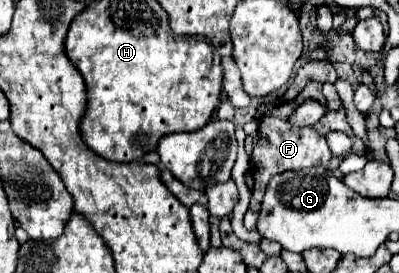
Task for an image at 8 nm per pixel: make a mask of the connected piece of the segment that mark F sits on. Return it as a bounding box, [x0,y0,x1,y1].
[244,82,352,230]

